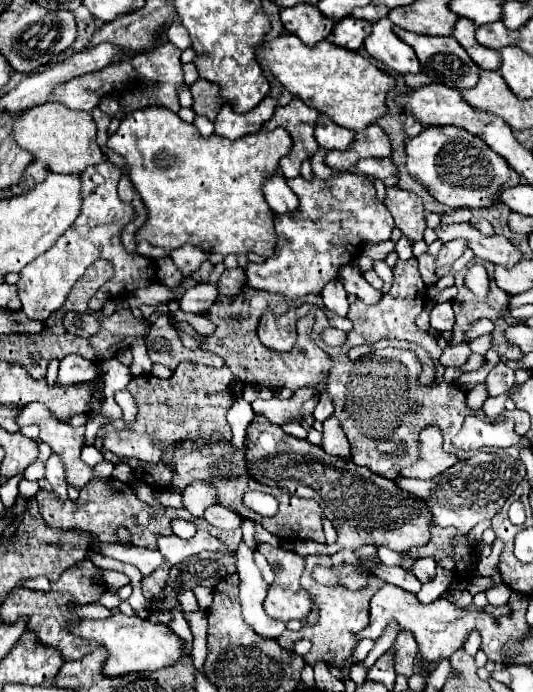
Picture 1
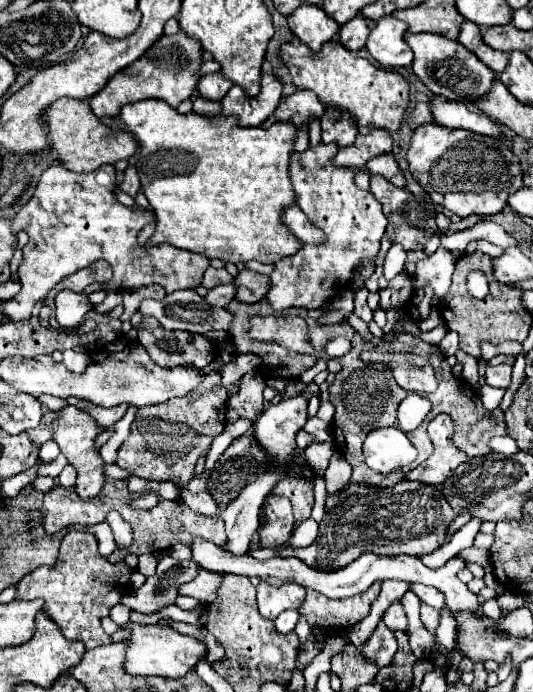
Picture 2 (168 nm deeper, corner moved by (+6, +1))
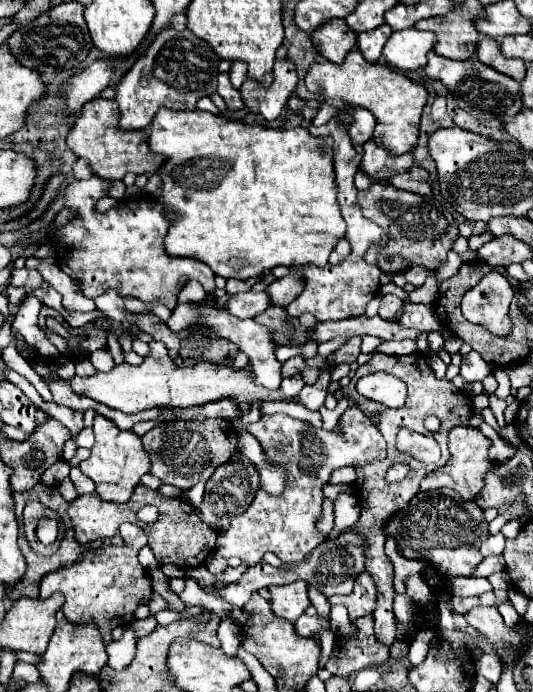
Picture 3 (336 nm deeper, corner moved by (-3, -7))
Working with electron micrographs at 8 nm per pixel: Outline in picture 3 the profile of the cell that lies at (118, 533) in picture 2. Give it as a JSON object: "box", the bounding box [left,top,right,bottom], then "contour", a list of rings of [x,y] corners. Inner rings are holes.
{"box":[41,523,153,643],"contour":[[[125,523],[123,525],[123,547],[103,545],[101,549],[89,551],[85,557],[75,561],[71,567],[63,567],[43,577],[41,581],[41,599],[47,599],[53,593],[63,593],[63,613],[71,623],[85,623],[95,621],[101,629],[105,643],[111,641],[111,631],[117,625],[131,623],[135,619],[135,609],[139,605],[147,605],[153,589],[149,573],[141,567],[137,553],[141,547],[147,545],[147,535],[141,527]]]}

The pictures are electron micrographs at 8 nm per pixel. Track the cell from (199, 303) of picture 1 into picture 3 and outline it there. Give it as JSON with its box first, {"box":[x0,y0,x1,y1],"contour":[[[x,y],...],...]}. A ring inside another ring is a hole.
{"box":[227,291,271,319],"contour":[[[255,291],[239,293],[239,295],[233,295],[231,301],[227,303],[229,313],[233,313],[239,319],[253,319],[269,307],[271,307],[271,297],[265,291],[263,293],[255,293]]]}

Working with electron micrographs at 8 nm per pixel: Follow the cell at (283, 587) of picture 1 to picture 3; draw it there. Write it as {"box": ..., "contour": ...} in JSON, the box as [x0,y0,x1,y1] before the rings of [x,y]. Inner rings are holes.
{"box":[271,581,309,623],"contour":[[[295,581],[289,585],[275,585],[271,591],[271,609],[277,617],[285,617],[287,621],[295,623],[299,615],[309,607],[307,597],[307,583]]]}

